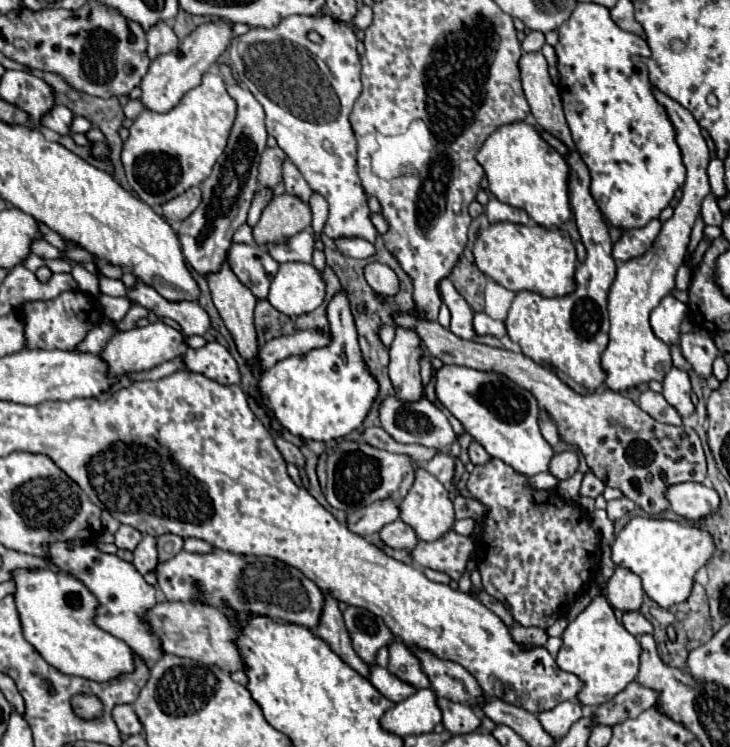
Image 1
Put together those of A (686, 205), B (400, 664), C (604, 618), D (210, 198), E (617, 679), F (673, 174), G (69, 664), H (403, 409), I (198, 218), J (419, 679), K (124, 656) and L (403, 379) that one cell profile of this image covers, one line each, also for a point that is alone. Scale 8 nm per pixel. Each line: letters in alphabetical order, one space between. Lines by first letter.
A
B J
C E
D I
F
G K
H
L

